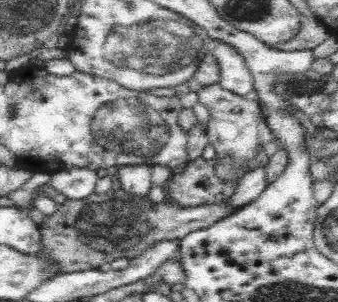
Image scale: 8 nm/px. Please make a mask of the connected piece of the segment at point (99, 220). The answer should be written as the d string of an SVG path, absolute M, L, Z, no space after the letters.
M121 188L110 189L100 194L94 192L82 200L67 199L58 205L56 212L44 217L40 224L42 247L46 256L59 264L61 272L98 269L119 257L134 259L156 242L181 240L190 232L210 228L235 212L227 200L182 208L169 199L153 203L148 196L126 194Z

